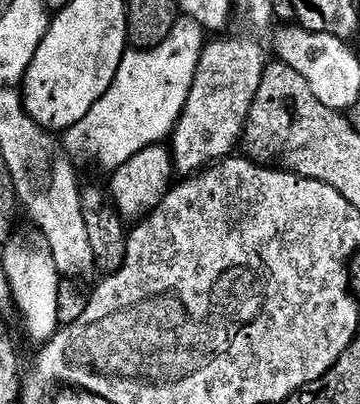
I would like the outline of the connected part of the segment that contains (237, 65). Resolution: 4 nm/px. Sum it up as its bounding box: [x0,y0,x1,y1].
[172,34,268,176]

